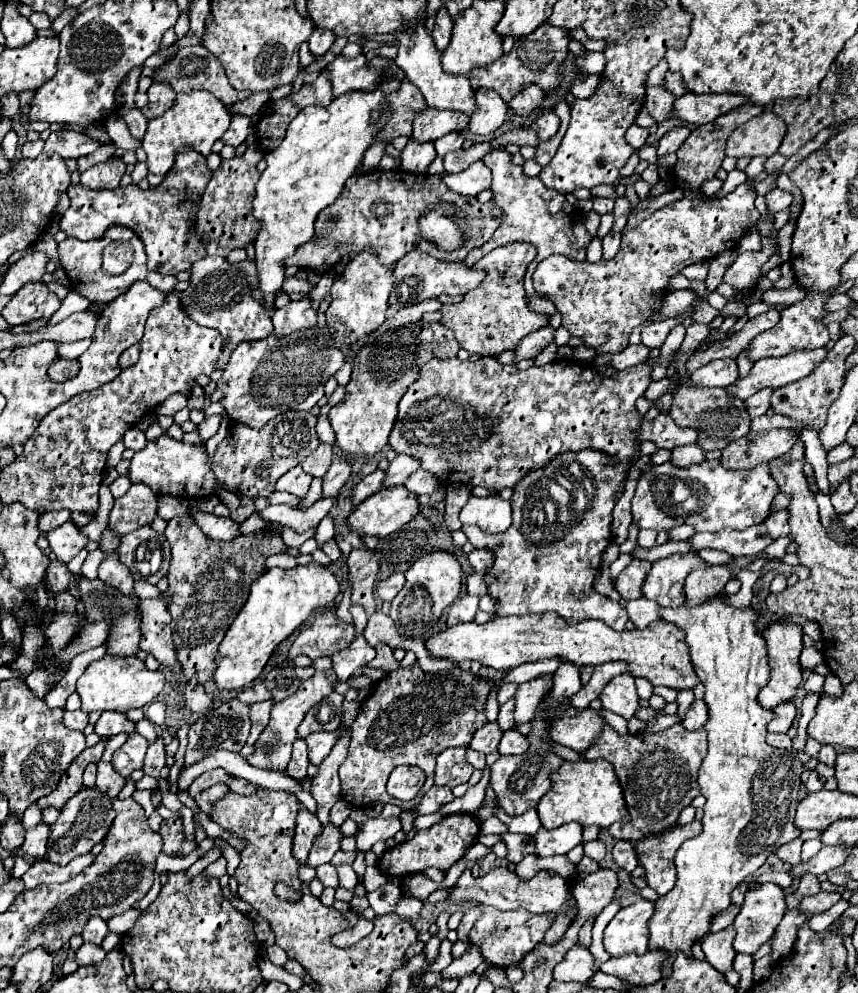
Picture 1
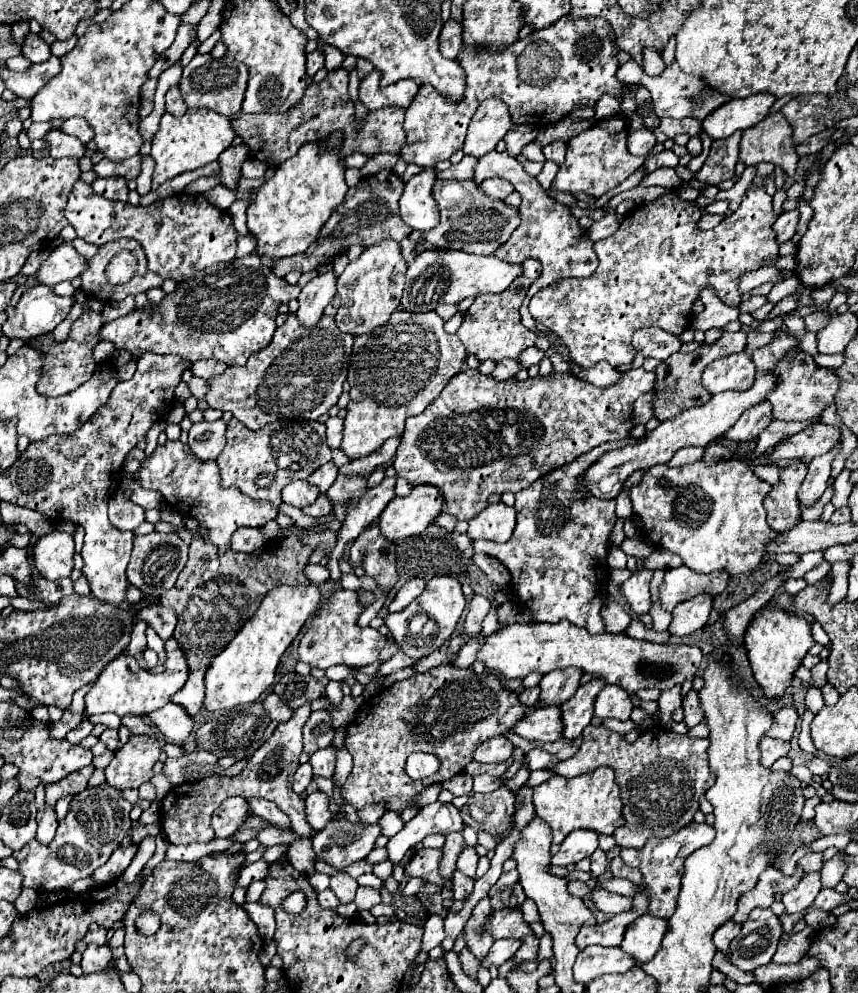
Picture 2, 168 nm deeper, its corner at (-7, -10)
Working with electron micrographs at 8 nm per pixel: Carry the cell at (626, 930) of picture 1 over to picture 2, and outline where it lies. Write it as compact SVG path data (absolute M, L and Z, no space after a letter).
M644 914L636 918L624 934L620 948L630 954L638 964L644 964L654 958L660 950L660 942L666 934L666 920L656 918L652 914Z

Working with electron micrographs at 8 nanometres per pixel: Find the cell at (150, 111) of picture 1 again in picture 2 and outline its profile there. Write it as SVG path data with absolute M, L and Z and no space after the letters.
M172 86L168 90L168 94L166 94L166 112L170 112L172 116L182 116L186 112L186 108L188 106L186 106L186 102L180 96L178 86Z

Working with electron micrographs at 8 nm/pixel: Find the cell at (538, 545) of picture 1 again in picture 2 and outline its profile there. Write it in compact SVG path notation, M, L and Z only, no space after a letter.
M642 438L606 442L582 454L582 458L576 458L574 462L538 478L534 486L516 494L516 528L508 542L472 542L476 552L496 556L510 570L514 596L518 604L530 612L534 622L570 620L572 624L586 628L590 634L606 632L600 610L606 602L606 558L610 534L616 522L616 502L590 498L590 494L578 494L578 474L588 470L602 454L640 440Z

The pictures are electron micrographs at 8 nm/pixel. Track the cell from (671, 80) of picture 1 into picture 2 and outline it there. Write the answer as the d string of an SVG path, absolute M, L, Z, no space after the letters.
M628 60L624 66L618 68L618 80L620 82L630 82L630 84L644 84L646 89L650 92L654 112L658 118L664 118L664 116L670 116L670 118L686 118L686 116L692 116L696 120L702 120L704 116L708 116L712 110L716 110L718 106L722 106L726 100L730 100L728 96L724 94L718 94L714 90L710 90L698 76L694 74L686 74L678 68L678 64L670 64L664 74L658 76L648 76L642 72L642 68L634 62L634 60Z

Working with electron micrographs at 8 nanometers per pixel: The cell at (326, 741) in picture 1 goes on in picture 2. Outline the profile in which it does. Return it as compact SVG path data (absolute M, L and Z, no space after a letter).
M328 746L328 748L322 748L322 750L314 752L312 758L310 758L310 764L312 764L314 776L332 778L334 770L336 770L336 748Z

